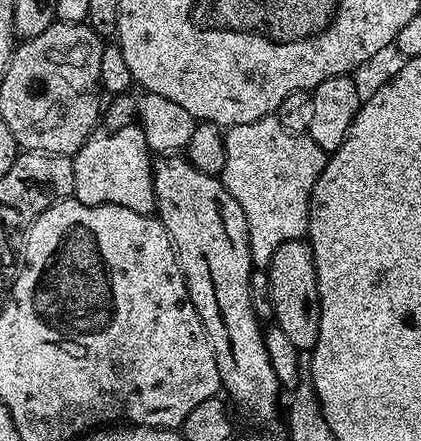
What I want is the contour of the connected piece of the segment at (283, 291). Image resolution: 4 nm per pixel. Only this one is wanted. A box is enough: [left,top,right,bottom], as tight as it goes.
[266,238,320,352]

